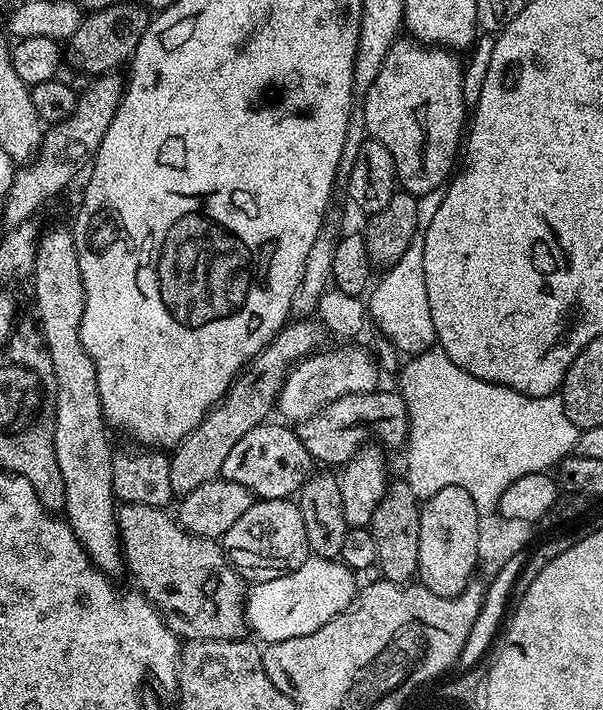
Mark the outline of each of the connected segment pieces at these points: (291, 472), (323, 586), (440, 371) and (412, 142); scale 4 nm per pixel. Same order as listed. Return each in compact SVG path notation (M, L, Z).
M265 422L254 426L254 430L246 430L246 434L242 434L242 438L238 438L238 442L230 450L226 462L222 462L222 470L220 471L220 476L227 480L229 484L246 486L252 491L253 497L261 500L283 500L299 493L304 481L313 471L312 464L314 465L314 457L306 450L306 446L302 446L300 437L296 432L293 429L291 432L288 429L291 427L287 423L272 423Z
M309 558L302 566L298 566L293 572L273 575L264 578L261 584L256 584L246 592L246 615L251 631L257 632L264 642L273 644L282 642L286 638L298 638L306 634L314 634L322 626L329 624L339 612L347 612L352 607L358 591L357 577L347 564L336 558Z
M433 346L426 352L415 353L409 360L412 361L400 372L398 391L408 411L408 439L406 441L408 476L406 476L406 482L410 486L410 490L414 490L417 498L427 498L438 494L438 490L446 490L446 486L462 486L462 490L466 490L466 494L470 494L470 498L474 498L474 506L480 513L495 513L499 509L502 494L506 494L506 486L510 486L510 482L518 482L518 478L526 478L526 474L548 472L555 469L560 461L575 449L578 430L574 426L574 422L570 422L570 418L564 409L564 399L559 394L527 396L524 392L519 392L513 388L507 388L501 384L492 384L482 378L474 378L474 374L454 366L454 362L450 362L450 358L438 346Z
M412 38L404 39L397 39L390 46L382 62L382 70L378 70L378 78L374 78L374 86L370 86L370 90L362 98L364 127L371 139L382 142L382 146L390 150L399 187L419 198L430 190L441 187L453 175L452 163L455 160L457 163L462 137L466 132L466 107L462 96L464 73L461 61L456 61L451 51L440 46L425 46Z

